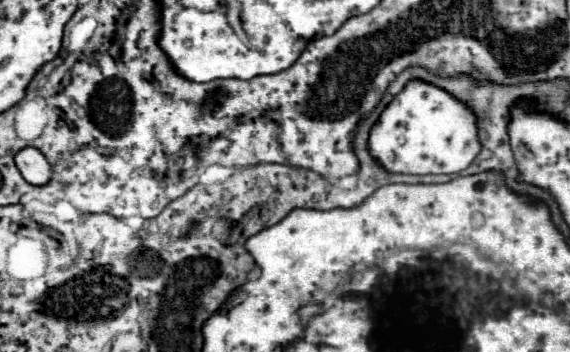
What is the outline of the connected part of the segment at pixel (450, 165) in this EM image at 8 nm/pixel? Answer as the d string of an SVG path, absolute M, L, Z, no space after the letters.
M420 78L410 80L404 90L382 110L370 128L368 152L372 160L392 174L458 174L466 170L480 150L474 114L454 94Z

